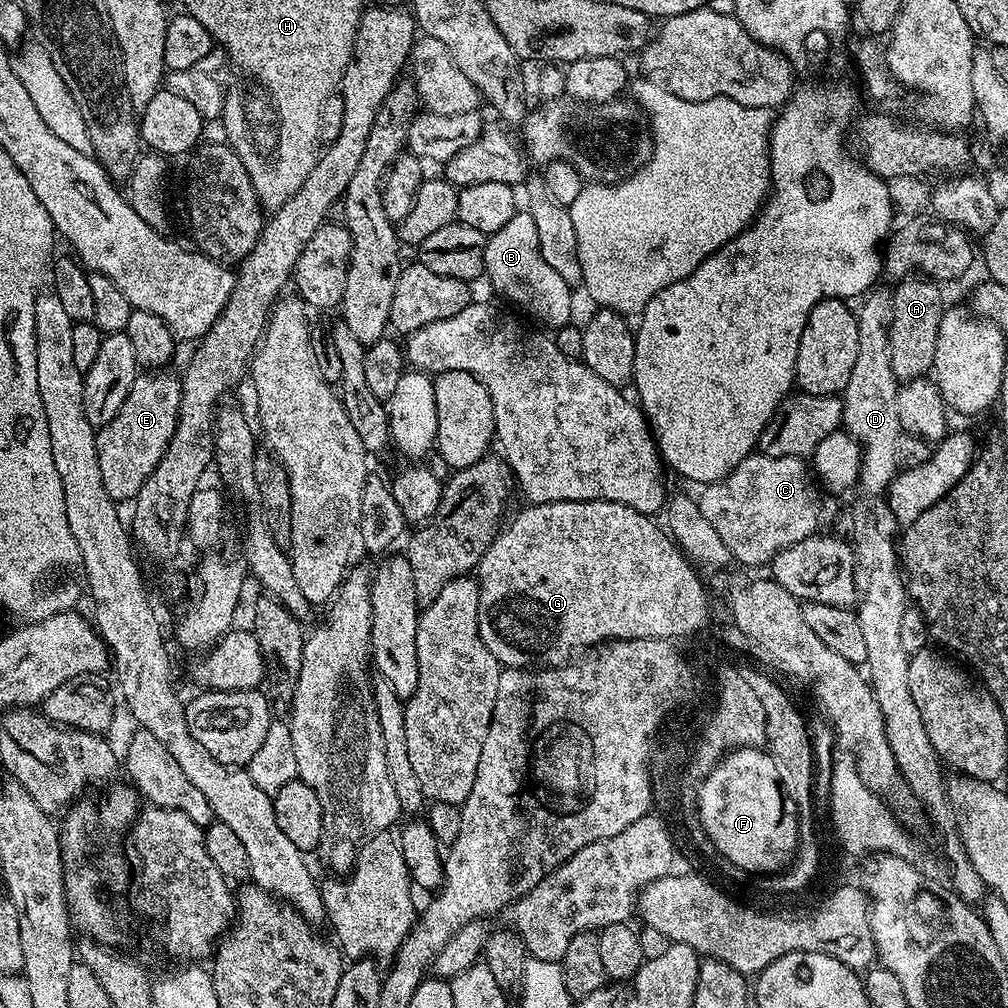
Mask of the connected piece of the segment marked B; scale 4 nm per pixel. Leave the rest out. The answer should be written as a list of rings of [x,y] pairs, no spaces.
[[[518,210],[502,226],[501,230],[491,233],[484,248],[485,275],[490,278],[496,296],[508,300],[534,319],[550,327],[550,330],[563,328],[571,323],[572,286],[546,263],[538,249],[538,232],[533,216],[526,210]]]

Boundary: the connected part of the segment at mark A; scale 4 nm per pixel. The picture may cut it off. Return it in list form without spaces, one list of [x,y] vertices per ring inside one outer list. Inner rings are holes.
[[[905,278],[892,292],[892,324],[888,341],[892,347],[892,369],[897,381],[918,380],[932,372],[934,350],[938,346],[938,326],[946,311],[941,285],[931,278]]]

